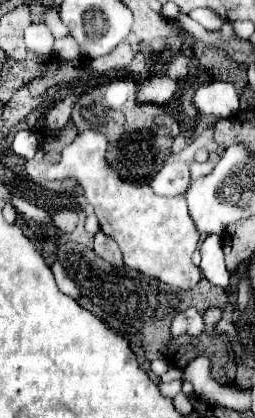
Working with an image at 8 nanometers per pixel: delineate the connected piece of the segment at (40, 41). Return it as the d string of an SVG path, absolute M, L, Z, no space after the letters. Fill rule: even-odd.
M44 23L31 24L24 32L27 48L39 56L50 57L53 53L54 37Z

